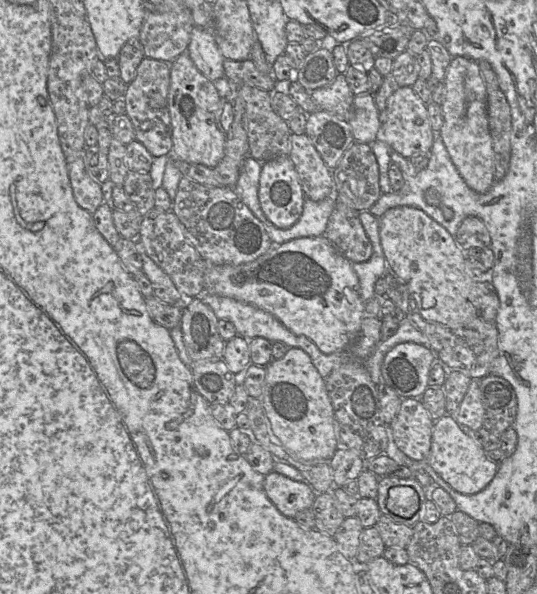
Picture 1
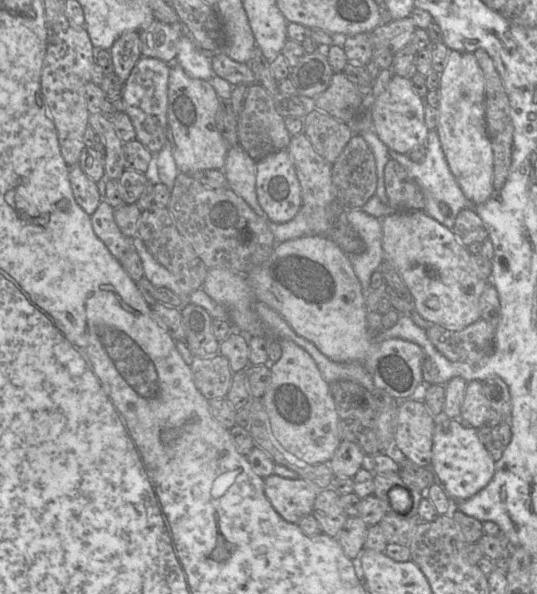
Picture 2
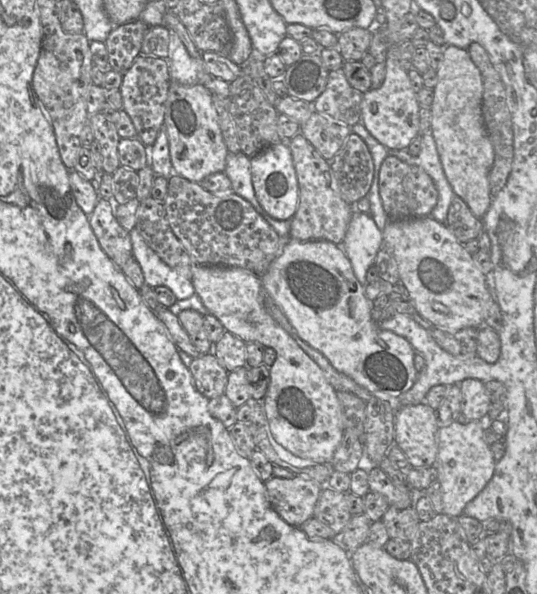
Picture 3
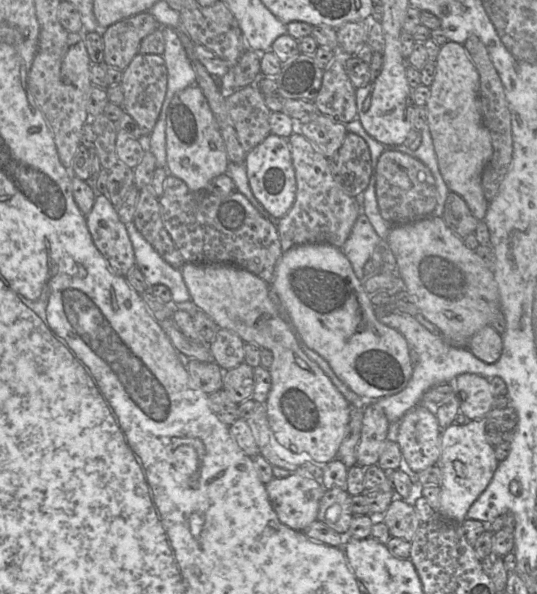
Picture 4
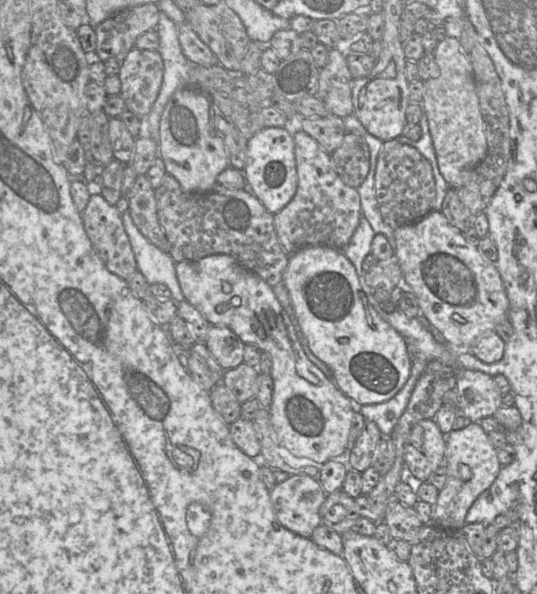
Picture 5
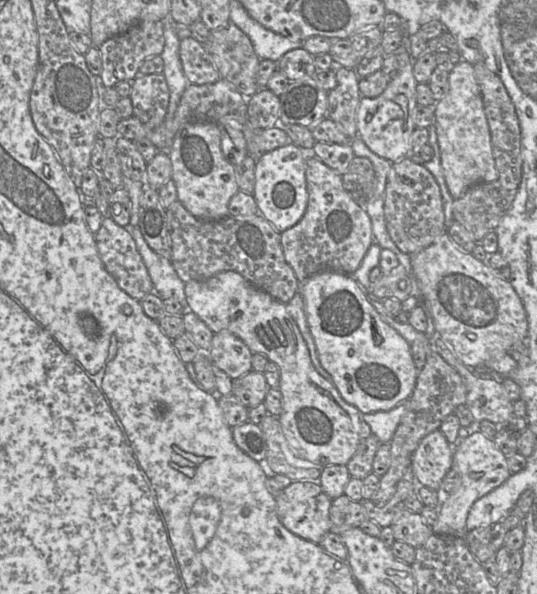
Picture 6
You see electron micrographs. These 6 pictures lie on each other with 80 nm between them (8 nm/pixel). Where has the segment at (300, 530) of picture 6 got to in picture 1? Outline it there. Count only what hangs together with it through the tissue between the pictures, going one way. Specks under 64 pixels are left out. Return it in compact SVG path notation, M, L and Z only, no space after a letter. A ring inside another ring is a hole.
M275 471L265 475L264 490L273 506L287 518L311 509L317 494L307 482L295 481Z

